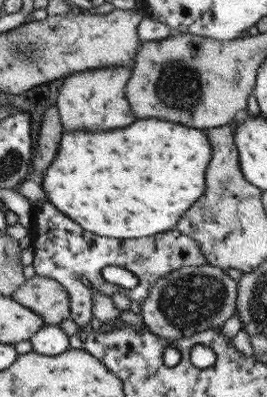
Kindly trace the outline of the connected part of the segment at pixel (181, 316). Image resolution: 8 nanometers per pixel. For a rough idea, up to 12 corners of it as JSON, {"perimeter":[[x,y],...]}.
{"perimeter":[[180,266],[141,301],[150,330],[174,343],[222,327],[236,306],[225,270]]}

